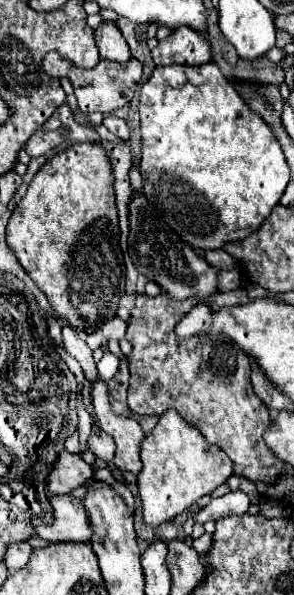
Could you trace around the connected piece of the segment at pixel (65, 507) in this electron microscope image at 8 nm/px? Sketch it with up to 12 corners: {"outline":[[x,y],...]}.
{"outline":[[72,495],[50,497],[54,523],[38,525],[48,543],[88,543],[88,511]]}

